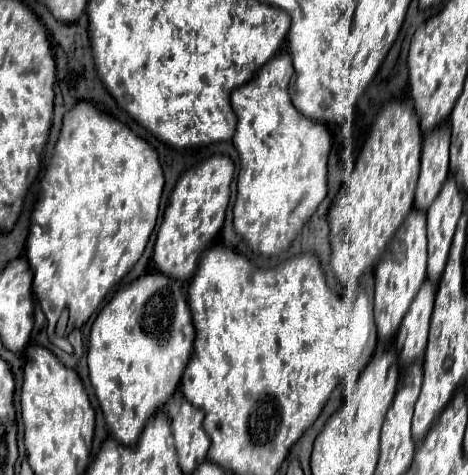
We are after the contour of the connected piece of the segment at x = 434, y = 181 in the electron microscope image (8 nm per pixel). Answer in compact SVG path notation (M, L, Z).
M441 125L429 133L421 151L421 173L415 191L415 209L425 211L449 175L449 129Z

